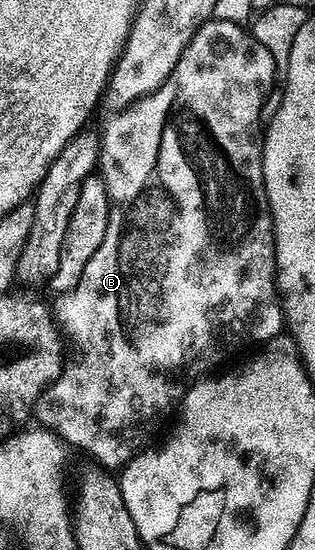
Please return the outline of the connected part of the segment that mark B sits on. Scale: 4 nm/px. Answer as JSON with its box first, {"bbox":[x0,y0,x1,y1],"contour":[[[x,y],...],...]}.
{"bbox":[35,17,285,471],"contour":[[[212,17],[209,21],[200,26],[191,36],[187,48],[183,48],[183,52],[179,56],[179,60],[175,64],[171,76],[167,76],[165,83],[163,83],[154,94],[149,94],[145,98],[138,98],[136,102],[130,104],[125,110],[116,111],[116,113],[110,117],[113,119],[106,124],[105,130],[102,129],[100,131],[101,160],[99,163],[99,170],[104,177],[107,196],[109,197],[107,232],[103,236],[103,244],[99,244],[95,256],[91,256],[91,260],[87,260],[87,268],[83,268],[83,276],[79,276],[79,284],[75,284],[73,290],[58,293],[56,295],[57,303],[55,301],[52,303],[51,309],[56,317],[57,324],[60,326],[62,335],[64,335],[68,345],[71,347],[71,357],[66,361],[61,375],[55,379],[52,386],[47,387],[41,394],[35,407],[35,418],[41,421],[38,423],[40,423],[44,429],[52,430],[54,434],[60,435],[60,437],[64,439],[66,445],[71,447],[74,451],[82,450],[83,453],[90,454],[90,456],[101,465],[99,467],[104,468],[106,471],[120,471],[139,453],[142,447],[150,441],[148,438],[156,432],[157,425],[159,425],[172,410],[174,413],[174,411],[178,409],[181,399],[184,398],[185,393],[187,393],[189,387],[192,386],[194,382],[198,381],[202,376],[208,375],[210,372],[221,368],[216,368],[216,366],[223,365],[232,354],[237,354],[240,350],[247,349],[248,346],[255,345],[254,347],[256,347],[258,344],[270,342],[276,334],[282,333],[283,327],[285,326],[285,311],[281,308],[281,299],[277,293],[277,251],[273,243],[273,217],[269,211],[269,201],[267,200],[265,181],[263,180],[263,160],[261,159],[261,144],[263,141],[263,118],[261,122],[261,113],[265,110],[265,97],[268,96],[269,89],[273,86],[273,76],[275,77],[277,73],[278,71],[273,62],[271,53],[268,52],[263,44],[259,44],[259,42],[253,38],[252,33],[250,33],[242,23],[228,22],[227,20],[219,20],[218,18]]]}

